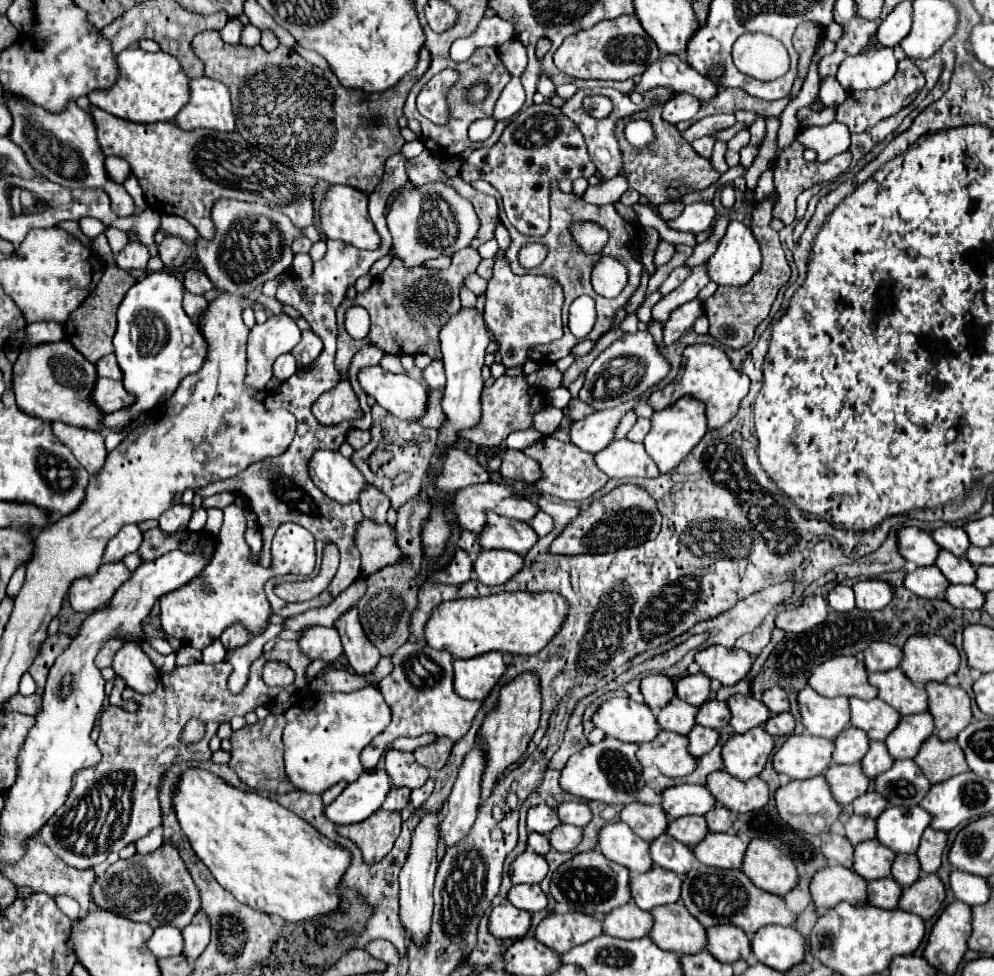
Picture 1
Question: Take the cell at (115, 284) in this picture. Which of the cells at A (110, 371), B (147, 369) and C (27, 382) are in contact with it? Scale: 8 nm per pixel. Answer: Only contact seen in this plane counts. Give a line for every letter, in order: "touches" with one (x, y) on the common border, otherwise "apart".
A: touches (103, 356)
B: touches (116, 317)
C: touches (78, 351)

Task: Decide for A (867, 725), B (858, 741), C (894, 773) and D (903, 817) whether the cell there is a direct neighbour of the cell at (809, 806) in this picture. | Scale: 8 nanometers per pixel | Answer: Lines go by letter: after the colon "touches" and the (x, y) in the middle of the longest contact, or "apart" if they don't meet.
A: apart
B: apart
C: apart
D: apart

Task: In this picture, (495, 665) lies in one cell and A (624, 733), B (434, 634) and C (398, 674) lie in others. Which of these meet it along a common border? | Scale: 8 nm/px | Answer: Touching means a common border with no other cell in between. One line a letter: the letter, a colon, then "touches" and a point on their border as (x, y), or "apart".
A: apart
B: touches (477, 654)
C: touches (454, 689)

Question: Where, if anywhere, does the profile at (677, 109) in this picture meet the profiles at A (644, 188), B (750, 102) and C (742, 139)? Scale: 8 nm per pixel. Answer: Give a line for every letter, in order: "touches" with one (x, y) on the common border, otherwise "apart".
A: touches (663, 116)
B: touches (692, 117)
C: apart

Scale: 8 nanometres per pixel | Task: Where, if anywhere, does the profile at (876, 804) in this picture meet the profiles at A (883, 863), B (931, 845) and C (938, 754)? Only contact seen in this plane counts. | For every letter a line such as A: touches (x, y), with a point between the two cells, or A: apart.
A: apart
B: apart
C: apart

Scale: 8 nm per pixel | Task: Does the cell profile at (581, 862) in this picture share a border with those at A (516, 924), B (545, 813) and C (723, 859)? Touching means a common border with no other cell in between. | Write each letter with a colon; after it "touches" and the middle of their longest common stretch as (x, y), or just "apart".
A: apart
B: apart
C: apart

